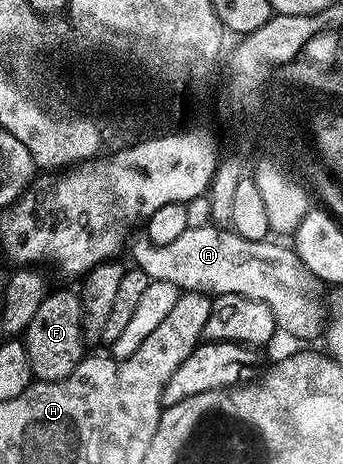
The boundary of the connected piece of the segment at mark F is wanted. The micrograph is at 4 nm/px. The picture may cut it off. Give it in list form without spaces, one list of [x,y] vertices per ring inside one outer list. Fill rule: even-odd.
[[[69,289],[62,293],[50,292],[43,299],[43,303],[39,303],[39,311],[35,311],[31,323],[27,323],[23,340],[36,380],[58,381],[71,375],[71,371],[75,371],[75,367],[87,353],[87,345],[81,334],[80,296]]]

